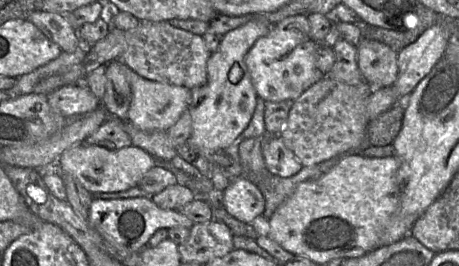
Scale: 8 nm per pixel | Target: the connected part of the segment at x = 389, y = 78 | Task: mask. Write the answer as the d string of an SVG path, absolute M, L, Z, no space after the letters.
M363 38L357 50L357 62L364 81L374 88L394 85L398 76L398 52L376 40Z

